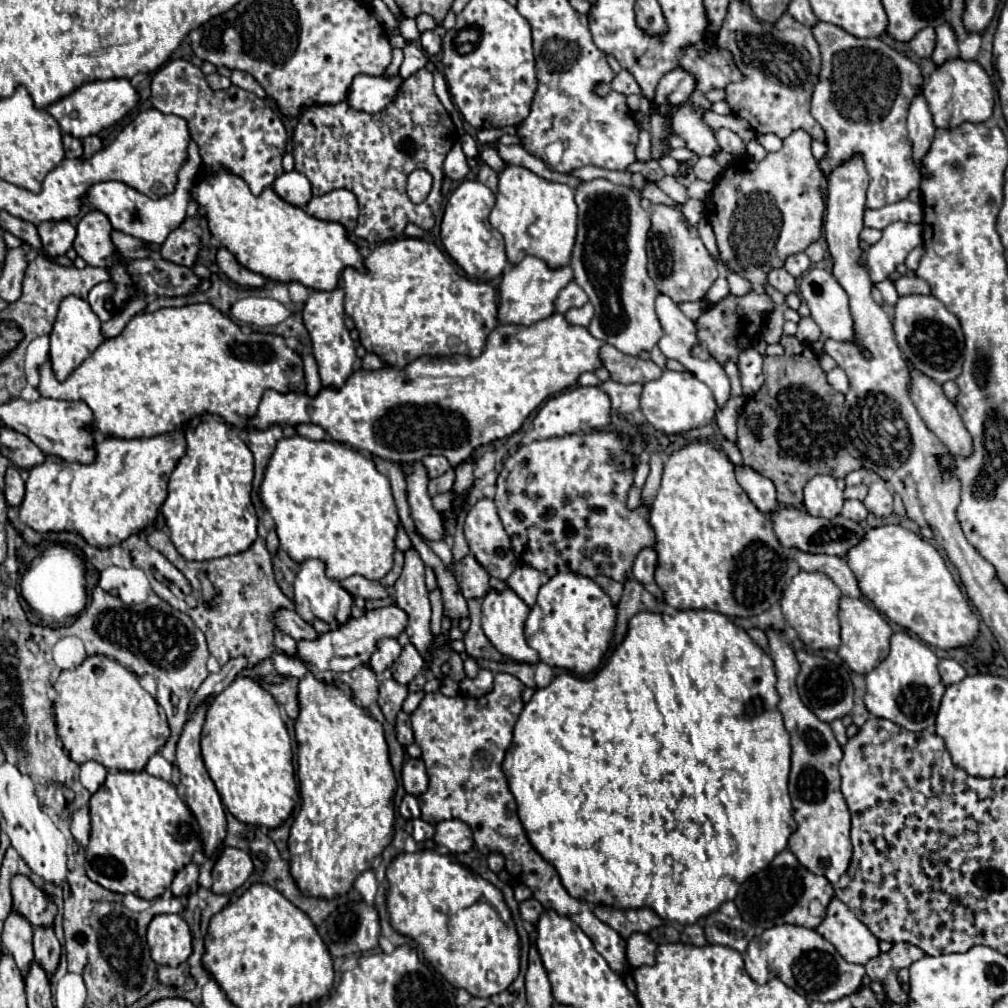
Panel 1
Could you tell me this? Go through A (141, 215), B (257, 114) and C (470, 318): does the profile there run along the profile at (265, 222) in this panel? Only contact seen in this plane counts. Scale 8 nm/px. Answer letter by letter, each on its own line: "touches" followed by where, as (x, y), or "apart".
A: touches (191, 187)
B: touches (240, 177)
C: touches (353, 267)

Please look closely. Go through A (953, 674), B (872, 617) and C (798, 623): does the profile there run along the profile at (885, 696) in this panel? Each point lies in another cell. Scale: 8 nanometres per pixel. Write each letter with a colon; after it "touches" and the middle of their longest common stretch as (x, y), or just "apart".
A: touches (940, 674)
B: touches (884, 658)
C: apart

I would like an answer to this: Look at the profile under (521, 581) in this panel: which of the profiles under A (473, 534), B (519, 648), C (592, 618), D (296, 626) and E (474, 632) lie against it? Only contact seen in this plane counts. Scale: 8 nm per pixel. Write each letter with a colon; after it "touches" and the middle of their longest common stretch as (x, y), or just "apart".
A: touches (512, 572)
B: touches (519, 597)
C: touches (537, 593)
D: apart
E: apart

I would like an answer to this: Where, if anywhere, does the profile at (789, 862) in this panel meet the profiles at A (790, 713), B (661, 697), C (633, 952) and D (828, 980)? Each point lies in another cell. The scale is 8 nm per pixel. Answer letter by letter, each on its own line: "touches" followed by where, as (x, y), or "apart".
A: touches (806, 867)
B: touches (756, 872)
C: apart
D: touches (794, 924)

